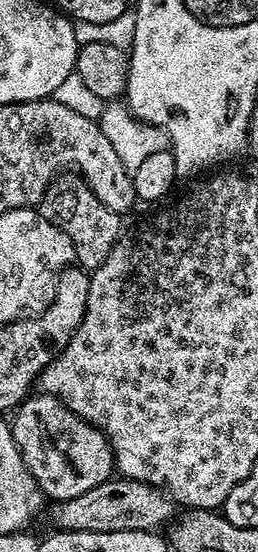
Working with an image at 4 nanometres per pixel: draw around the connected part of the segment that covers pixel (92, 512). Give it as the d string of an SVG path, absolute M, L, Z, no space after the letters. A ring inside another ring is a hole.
M111 477L108 481L96 485L96 489L80 493L80 497L57 500L51 507L54 508L50 511L50 519L58 531L88 533L121 533L132 530L157 532L165 528L176 515L174 500L159 488L121 477Z

